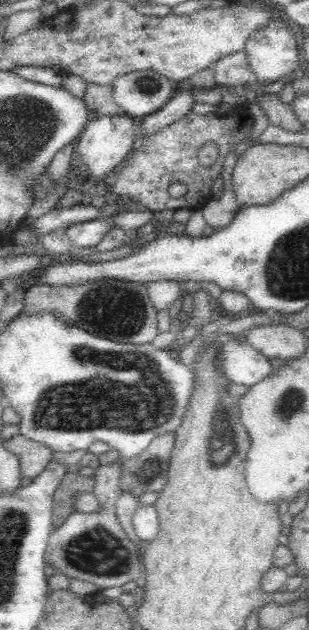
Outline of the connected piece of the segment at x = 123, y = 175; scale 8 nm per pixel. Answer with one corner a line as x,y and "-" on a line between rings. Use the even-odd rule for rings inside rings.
250,103
233,107
226,114
212,112
203,115
190,111
179,121
143,139
141,146
131,153
126,159
126,165
113,178
114,183
109,187
110,193
133,203
141,203
152,212
163,209
201,209
212,199
213,180
222,172
227,154
236,144
248,139
248,133
252,130
253,124
256,124
256,115
-
209,141
217,143
218,158
207,168
199,163
198,149
-
177,181
182,181
187,186
187,193
175,198
169,194
169,185

